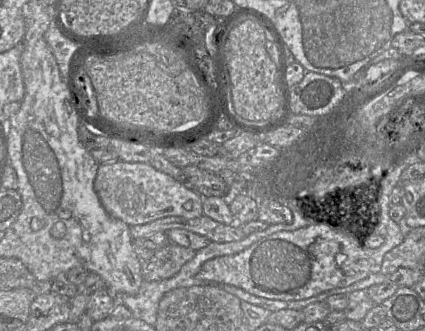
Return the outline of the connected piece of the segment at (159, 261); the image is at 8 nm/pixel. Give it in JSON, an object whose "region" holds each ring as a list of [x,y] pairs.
{"region":[[[169,243],[142,264],[145,281],[161,281],[174,276],[181,267],[191,260],[196,251],[175,243]]]}

